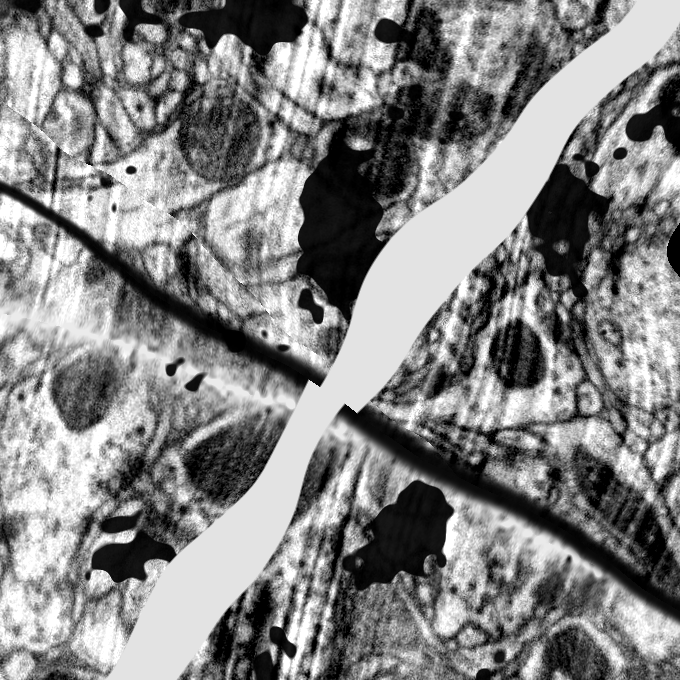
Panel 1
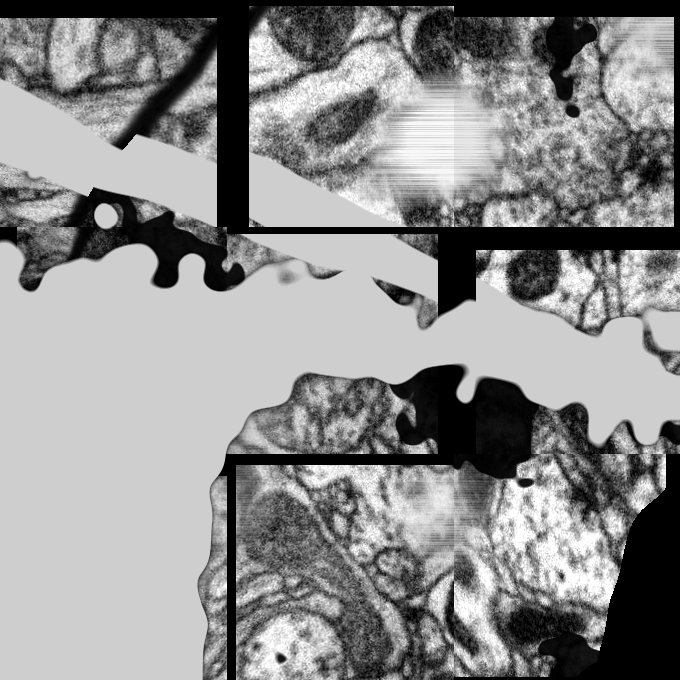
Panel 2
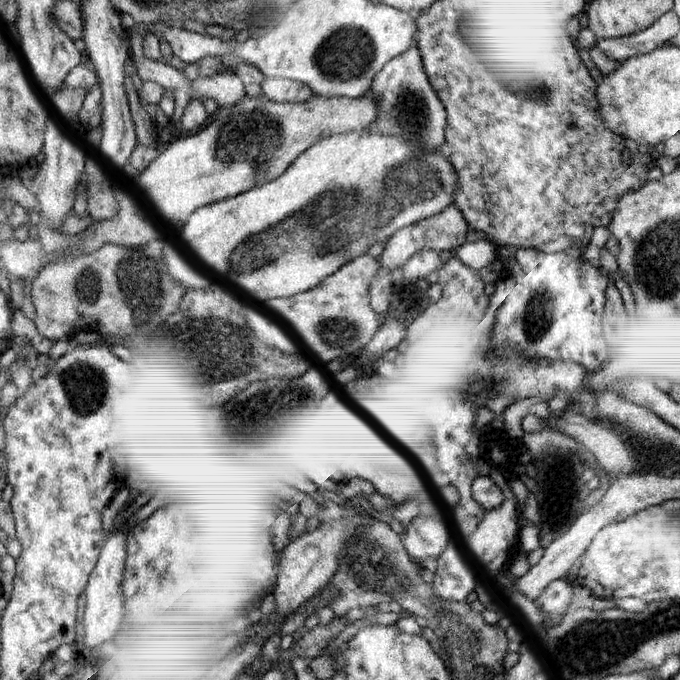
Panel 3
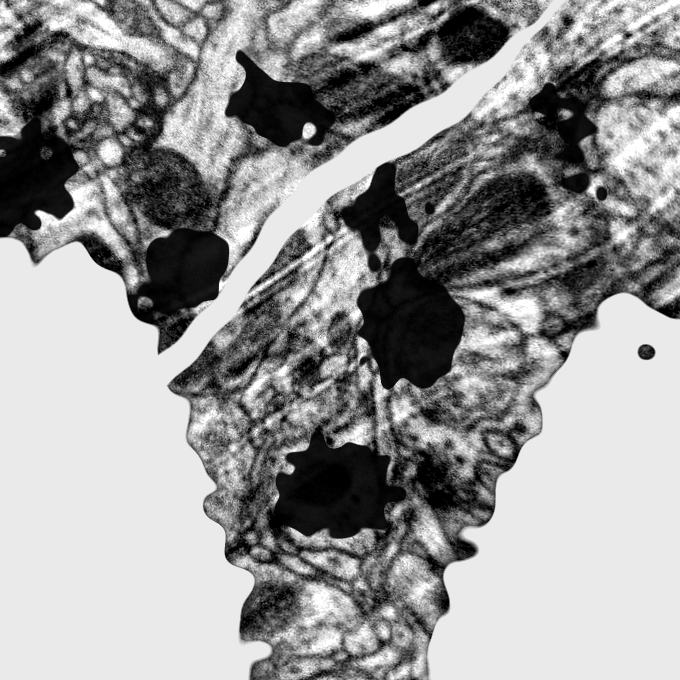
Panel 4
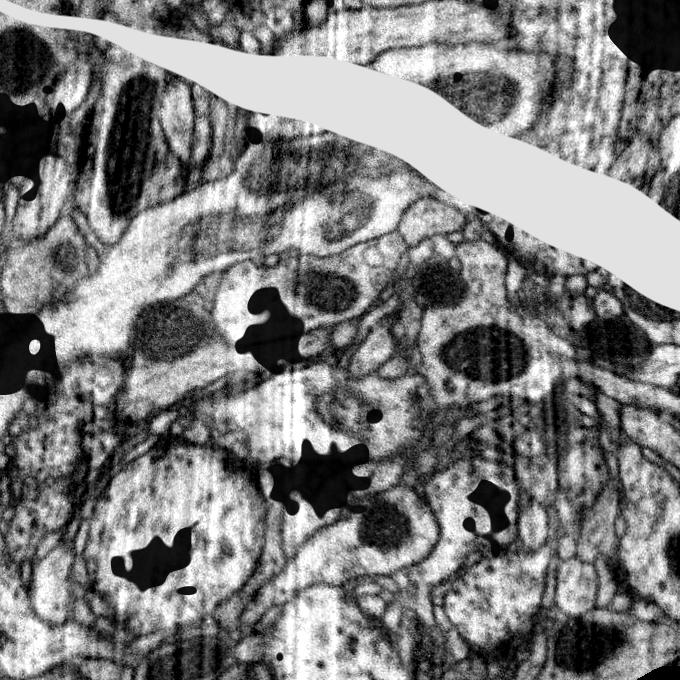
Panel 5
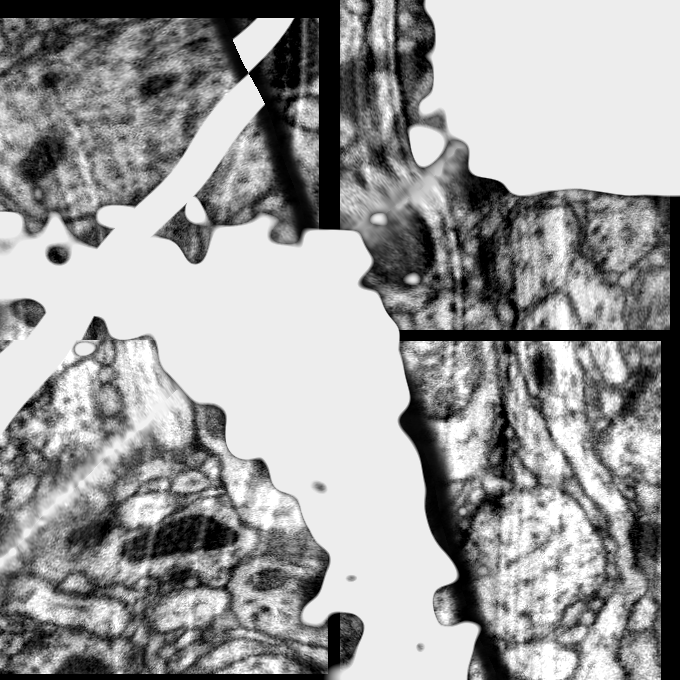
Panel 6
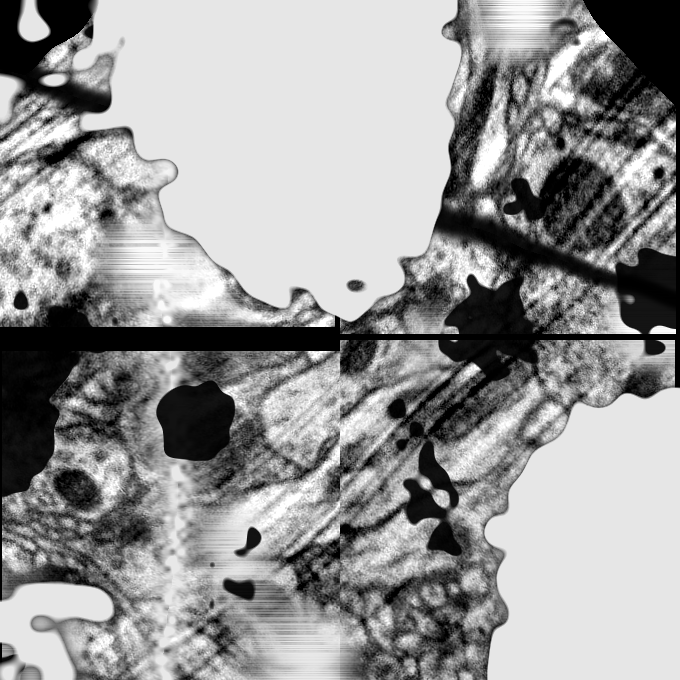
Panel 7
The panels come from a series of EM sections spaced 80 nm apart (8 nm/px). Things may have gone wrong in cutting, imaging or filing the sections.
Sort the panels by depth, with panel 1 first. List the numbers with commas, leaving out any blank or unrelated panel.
1, 2, 4, 3, 7, 6, 5

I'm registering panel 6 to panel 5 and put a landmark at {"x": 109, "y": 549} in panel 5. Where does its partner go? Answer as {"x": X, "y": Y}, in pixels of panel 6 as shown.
{"x": 525, "y": 622}

